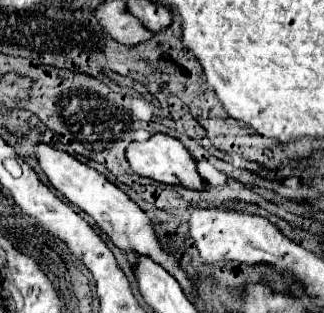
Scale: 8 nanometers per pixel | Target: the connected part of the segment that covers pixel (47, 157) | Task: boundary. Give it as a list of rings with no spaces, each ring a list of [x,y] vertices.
[[[37,143],[35,145],[35,157],[37,157],[37,163],[43,169],[43,173],[49,177],[51,185],[65,199],[69,199],[75,207],[79,207],[81,211],[85,211],[87,215],[91,215],[95,219],[95,223],[109,235],[109,239],[119,249],[127,251],[129,263],[137,261],[139,255],[147,255],[153,261],[157,261],[159,265],[163,265],[171,275],[175,275],[175,279],[181,283],[181,287],[183,287],[183,291],[187,295],[191,293],[191,285],[189,285],[185,273],[179,269],[177,261],[161,249],[149,217],[117,185],[113,185],[111,181],[107,181],[101,173],[97,173],[93,167],[81,163],[77,157],[69,155],[67,151],[61,151],[61,149],[53,147],[51,143]]]

